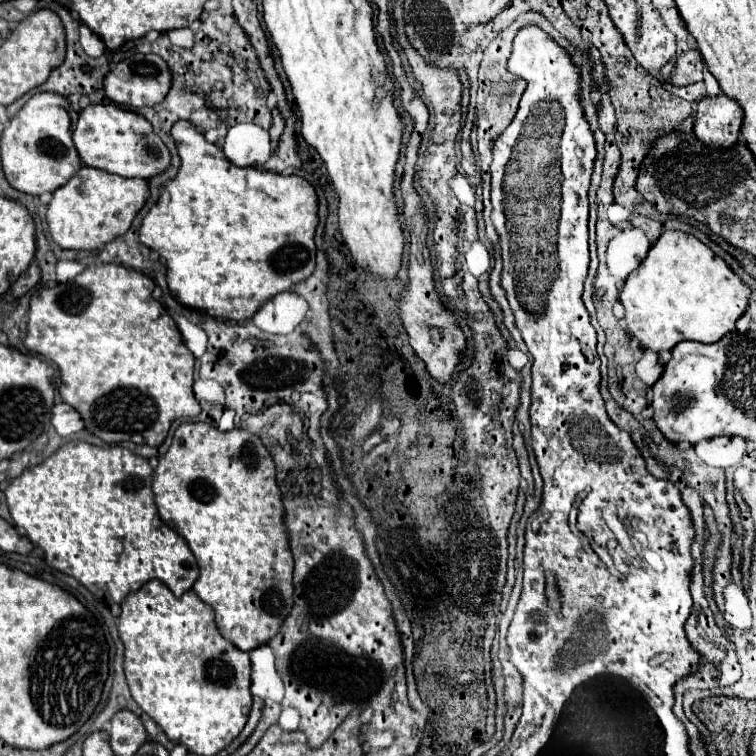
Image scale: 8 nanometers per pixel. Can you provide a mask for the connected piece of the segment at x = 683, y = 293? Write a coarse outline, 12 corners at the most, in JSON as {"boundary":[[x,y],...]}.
{"boundary":[[665,230],[619,300],[643,348],[735,330],[749,286]]}

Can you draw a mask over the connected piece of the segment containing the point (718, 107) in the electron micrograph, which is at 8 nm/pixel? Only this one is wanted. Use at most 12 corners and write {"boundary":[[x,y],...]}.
{"boundary":[[725,94],[707,96],[693,134],[705,146],[733,146],[741,106]]}

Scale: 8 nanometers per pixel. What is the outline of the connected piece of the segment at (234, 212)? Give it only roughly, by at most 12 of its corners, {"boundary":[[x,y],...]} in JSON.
{"boundary":[[177,122],[145,216],[181,304],[249,320],[315,270],[301,176]]}

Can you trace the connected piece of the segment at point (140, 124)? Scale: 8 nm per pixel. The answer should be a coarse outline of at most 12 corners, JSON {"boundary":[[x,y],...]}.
{"boundary":[[87,106],[73,142],[83,164],[153,178],[171,164],[139,114]]}

